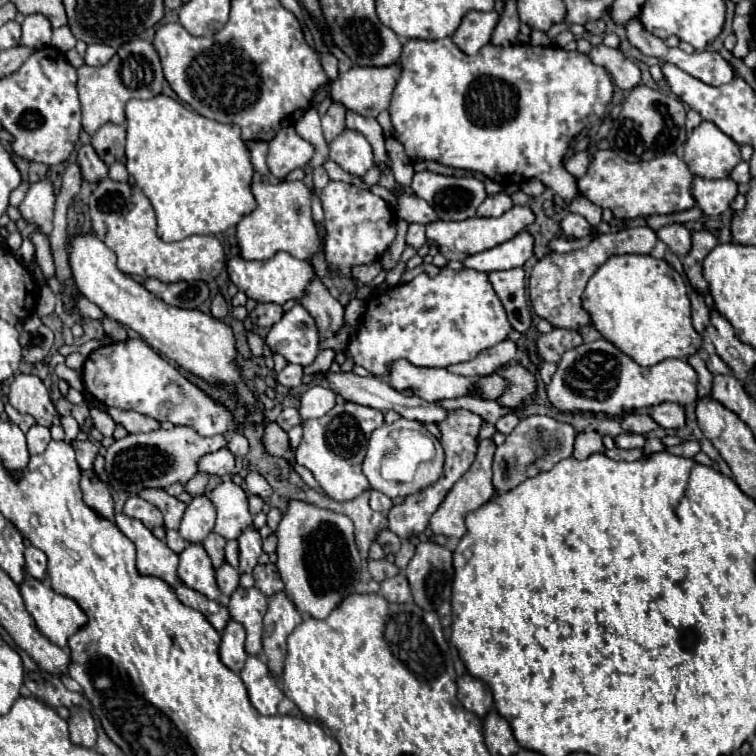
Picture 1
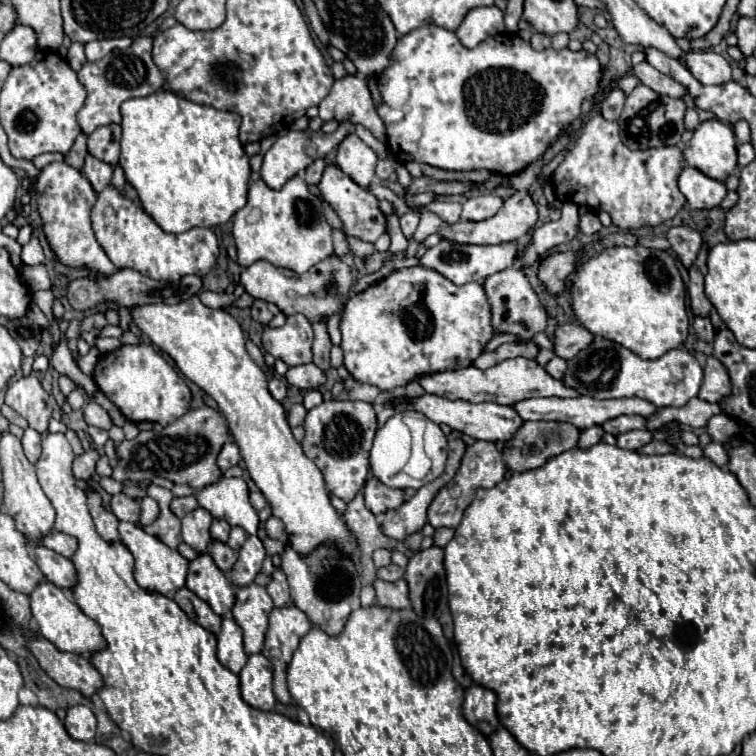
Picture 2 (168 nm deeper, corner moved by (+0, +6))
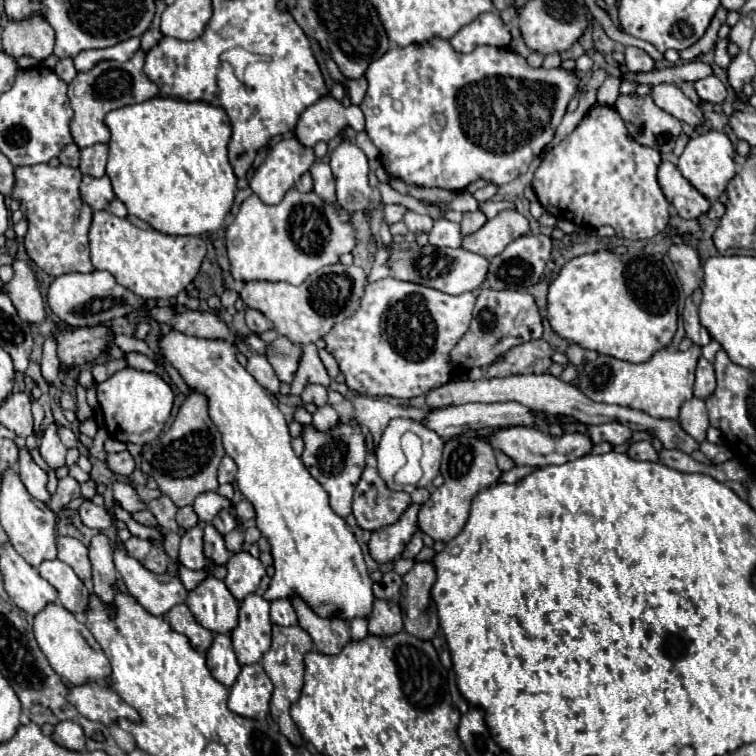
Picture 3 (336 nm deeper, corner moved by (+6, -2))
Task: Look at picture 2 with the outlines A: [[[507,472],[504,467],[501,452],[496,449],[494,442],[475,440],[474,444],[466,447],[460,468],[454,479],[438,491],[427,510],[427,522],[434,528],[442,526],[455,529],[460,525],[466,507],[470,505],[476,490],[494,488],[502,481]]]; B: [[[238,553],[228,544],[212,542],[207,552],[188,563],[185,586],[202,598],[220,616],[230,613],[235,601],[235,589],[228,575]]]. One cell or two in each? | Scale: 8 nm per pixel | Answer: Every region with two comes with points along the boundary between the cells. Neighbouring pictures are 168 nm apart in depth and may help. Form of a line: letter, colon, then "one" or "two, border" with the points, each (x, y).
A: one
B: two, border (208, 550), (215, 565), (227, 576)

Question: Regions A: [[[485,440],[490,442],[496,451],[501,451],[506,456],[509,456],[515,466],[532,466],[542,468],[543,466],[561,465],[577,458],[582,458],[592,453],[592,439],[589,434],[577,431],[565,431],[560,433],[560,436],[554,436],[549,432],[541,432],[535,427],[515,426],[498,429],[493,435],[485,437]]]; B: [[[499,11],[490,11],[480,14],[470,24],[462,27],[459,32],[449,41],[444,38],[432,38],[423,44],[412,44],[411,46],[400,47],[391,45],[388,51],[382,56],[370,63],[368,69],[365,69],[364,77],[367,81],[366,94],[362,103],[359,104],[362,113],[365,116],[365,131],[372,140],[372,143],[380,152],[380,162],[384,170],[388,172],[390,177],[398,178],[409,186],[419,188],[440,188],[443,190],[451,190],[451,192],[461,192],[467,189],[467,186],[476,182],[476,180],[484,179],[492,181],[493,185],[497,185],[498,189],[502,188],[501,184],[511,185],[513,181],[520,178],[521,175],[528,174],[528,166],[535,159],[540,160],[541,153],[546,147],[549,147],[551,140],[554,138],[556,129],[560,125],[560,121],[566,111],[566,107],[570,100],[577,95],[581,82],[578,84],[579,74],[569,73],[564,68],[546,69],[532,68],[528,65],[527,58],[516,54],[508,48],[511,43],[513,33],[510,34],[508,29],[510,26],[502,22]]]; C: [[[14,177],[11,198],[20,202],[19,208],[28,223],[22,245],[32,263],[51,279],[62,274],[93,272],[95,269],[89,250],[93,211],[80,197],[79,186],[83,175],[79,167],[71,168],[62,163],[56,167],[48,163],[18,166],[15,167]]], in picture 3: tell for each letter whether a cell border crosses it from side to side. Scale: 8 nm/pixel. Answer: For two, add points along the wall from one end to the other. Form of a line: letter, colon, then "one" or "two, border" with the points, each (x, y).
A: one
B: two, border (449, 41), (460, 52), (471, 51), (477, 45), (482, 44), (507, 47)
C: one

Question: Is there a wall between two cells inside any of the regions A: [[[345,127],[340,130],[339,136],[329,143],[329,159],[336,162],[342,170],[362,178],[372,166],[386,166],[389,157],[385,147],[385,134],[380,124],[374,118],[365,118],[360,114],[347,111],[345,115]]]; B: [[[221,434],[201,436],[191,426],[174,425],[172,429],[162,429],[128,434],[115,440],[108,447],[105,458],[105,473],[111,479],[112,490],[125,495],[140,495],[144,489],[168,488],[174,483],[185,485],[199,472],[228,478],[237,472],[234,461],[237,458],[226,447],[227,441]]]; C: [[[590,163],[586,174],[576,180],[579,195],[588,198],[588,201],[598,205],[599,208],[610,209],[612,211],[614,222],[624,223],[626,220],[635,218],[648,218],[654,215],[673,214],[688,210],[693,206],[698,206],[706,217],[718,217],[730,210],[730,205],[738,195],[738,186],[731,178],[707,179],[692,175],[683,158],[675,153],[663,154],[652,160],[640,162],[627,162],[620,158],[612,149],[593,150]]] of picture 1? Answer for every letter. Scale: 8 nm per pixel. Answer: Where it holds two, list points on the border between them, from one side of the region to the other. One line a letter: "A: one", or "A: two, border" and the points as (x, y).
A: two, border (344, 128), (354, 129), (363, 135), (372, 148), (373, 162), (375, 164)
B: two, border (225, 447), (206, 453), (197, 462), (197, 468), (200, 471)
C: two, border (695, 177), (689, 185), (689, 192), (696, 204)

